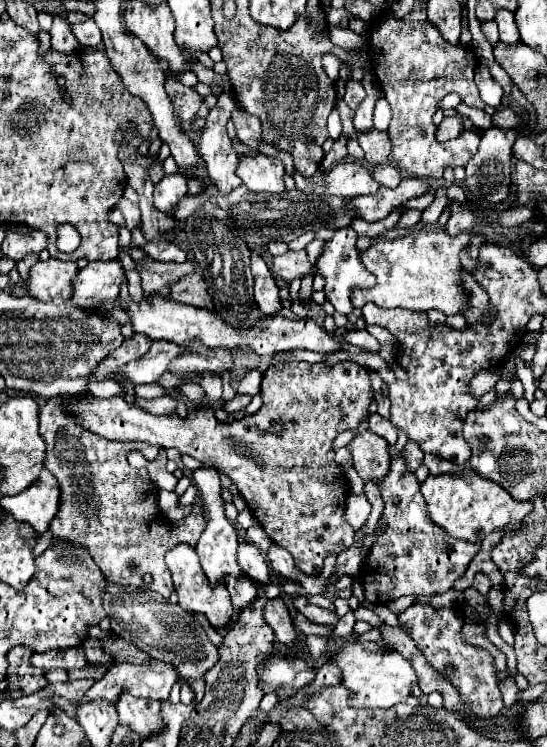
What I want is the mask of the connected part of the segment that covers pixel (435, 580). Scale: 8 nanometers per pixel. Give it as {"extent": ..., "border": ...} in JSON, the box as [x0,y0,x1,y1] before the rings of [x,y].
{"extent":[359,455,479,603],"border":[[[393,455],[391,457],[391,469],[387,473],[387,477],[381,481],[379,485],[381,491],[381,499],[385,503],[383,515],[381,519],[385,521],[385,529],[377,535],[367,559],[363,561],[363,569],[359,575],[359,581],[363,585],[365,591],[365,599],[369,603],[387,603],[393,601],[397,597],[403,595],[437,595],[437,593],[445,593],[453,587],[455,579],[459,579],[467,565],[471,563],[471,559],[477,555],[479,551],[479,543],[469,543],[465,539],[453,539],[451,535],[447,535],[445,529],[437,527],[427,513],[427,503],[419,491],[419,481],[417,477],[407,469],[403,455]]]}

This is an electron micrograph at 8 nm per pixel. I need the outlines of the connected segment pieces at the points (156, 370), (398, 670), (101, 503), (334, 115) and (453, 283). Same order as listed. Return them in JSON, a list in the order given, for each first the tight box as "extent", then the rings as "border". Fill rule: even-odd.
[{"extent":[117,339,185,385],"border":[[[159,339],[145,353],[145,357],[141,357],[137,363],[125,365],[121,371],[117,371],[117,375],[119,375],[119,379],[129,379],[135,385],[137,383],[155,383],[163,373],[169,371],[171,361],[181,357],[183,353],[185,353],[185,349],[181,345]]]},{"extent":[335,641,419,709],"border":[[[383,641],[379,643],[347,643],[335,655],[337,663],[341,663],[343,685],[349,687],[355,697],[351,703],[355,707],[381,707],[389,709],[399,701],[411,697],[415,685],[419,685],[419,677],[413,669],[413,659],[403,657],[397,649],[389,649]]]},{"extent":[39,397,205,599],"border":[[[65,397],[47,399],[39,419],[41,435],[45,435],[47,443],[47,469],[57,477],[61,487],[61,511],[49,525],[53,535],[89,547],[109,583],[145,587],[169,599],[173,581],[163,559],[165,551],[177,543],[195,547],[205,529],[205,517],[201,515],[201,507],[195,505],[191,515],[183,519],[183,527],[173,523],[163,525],[163,515],[157,509],[157,493],[151,479],[147,479],[147,469],[135,469],[127,461],[131,451],[141,451],[147,461],[153,461],[159,447],[151,447],[149,443],[109,441],[91,433],[75,421]],[[147,573],[151,575],[149,583],[143,581]]]},{"extent":[329,99,341,139],"border":[[[337,99],[337,105],[333,107],[333,111],[331,111],[331,115],[329,115],[329,135],[333,137],[333,139],[337,139],[339,135],[341,135],[341,119],[339,119],[339,101],[341,99]]]},{"extent":[353,231,485,315],"border":[[[421,231],[409,233],[393,241],[377,241],[367,251],[361,253],[361,263],[367,271],[377,277],[373,289],[357,289],[353,293],[353,305],[363,307],[369,301],[375,301],[379,307],[403,307],[413,311],[439,309],[445,315],[455,315],[469,309],[469,291],[463,285],[463,275],[469,275],[461,261],[461,249],[467,249],[473,261],[479,259],[479,249],[485,245],[485,237],[477,233],[447,235],[445,231]]]}]

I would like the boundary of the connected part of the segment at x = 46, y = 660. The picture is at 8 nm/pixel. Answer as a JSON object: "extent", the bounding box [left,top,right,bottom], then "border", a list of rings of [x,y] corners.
{"extent":[33,647,87,669],"border":[[[69,647],[69,649],[49,649],[45,653],[35,653],[33,665],[43,667],[43,669],[81,669],[87,665],[83,647]]]}

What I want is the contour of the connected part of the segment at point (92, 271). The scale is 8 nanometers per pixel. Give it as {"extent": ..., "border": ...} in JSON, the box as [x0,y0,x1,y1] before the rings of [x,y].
{"extent":[71,259,125,307],"border":[[[119,259],[91,261],[77,273],[77,283],[73,283],[75,291],[71,299],[73,303],[83,307],[99,305],[103,301],[115,301],[125,279],[125,269]]]}

